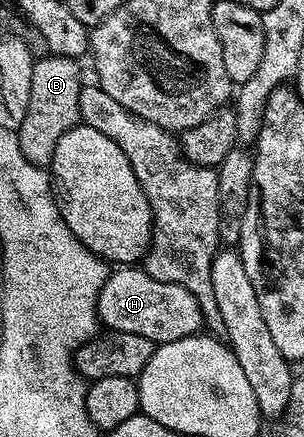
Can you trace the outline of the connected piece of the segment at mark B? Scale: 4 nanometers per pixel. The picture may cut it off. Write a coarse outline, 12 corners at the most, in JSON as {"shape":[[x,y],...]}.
{"shape":[[50,54],[31,69],[16,132],[23,157],[48,168],[81,123],[78,60]]}

